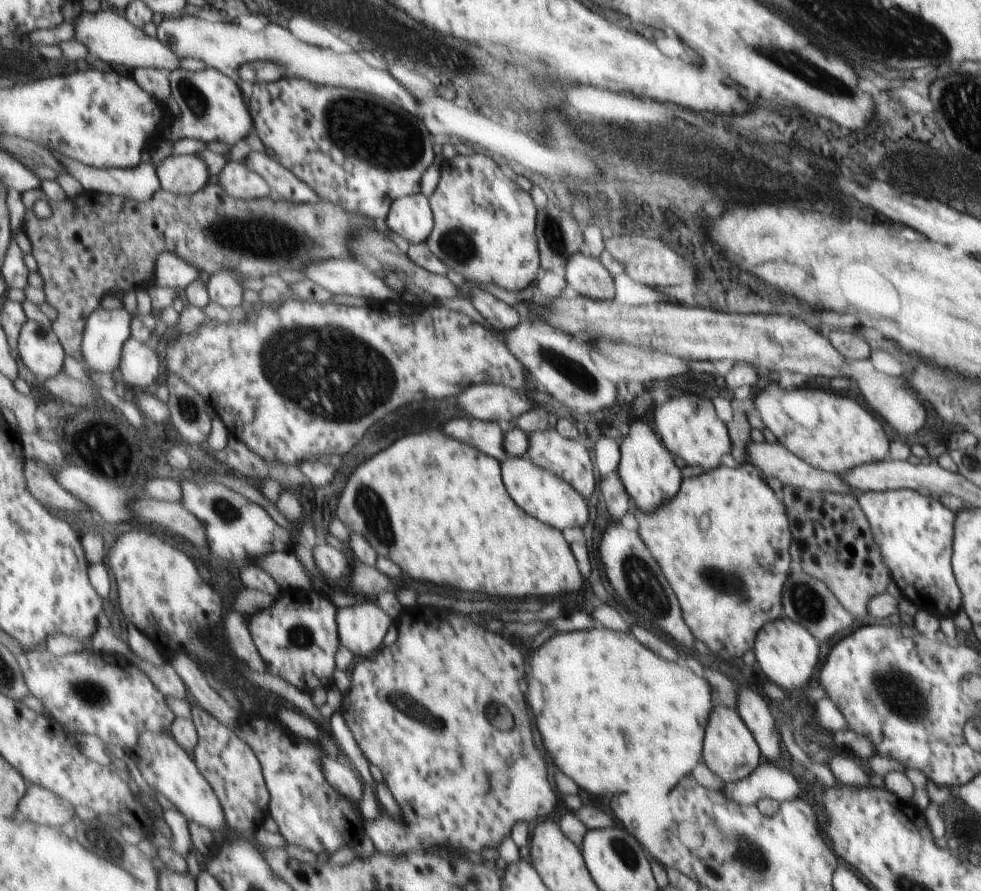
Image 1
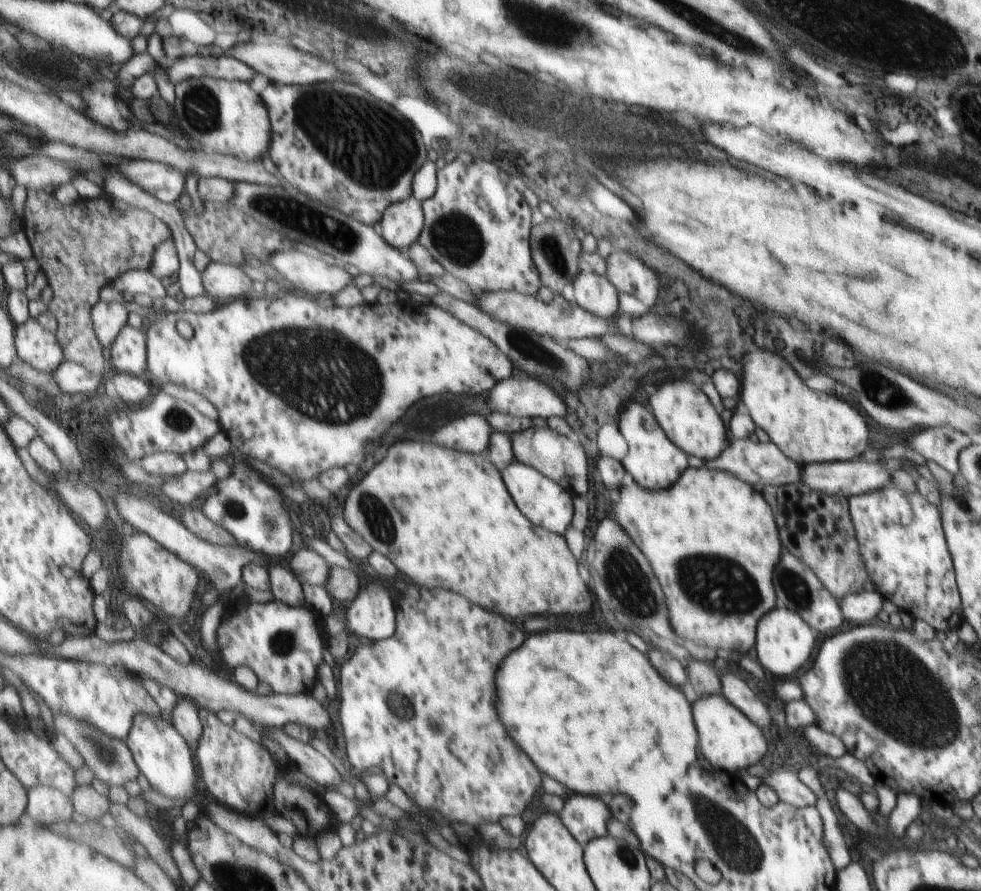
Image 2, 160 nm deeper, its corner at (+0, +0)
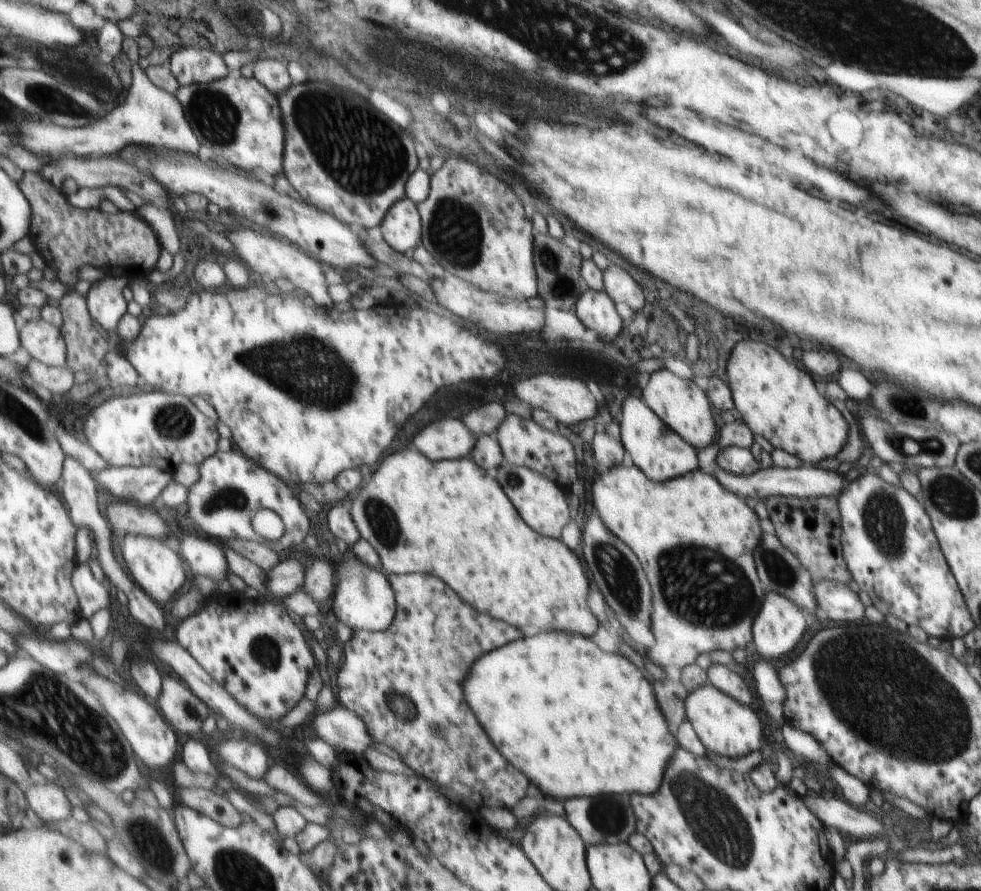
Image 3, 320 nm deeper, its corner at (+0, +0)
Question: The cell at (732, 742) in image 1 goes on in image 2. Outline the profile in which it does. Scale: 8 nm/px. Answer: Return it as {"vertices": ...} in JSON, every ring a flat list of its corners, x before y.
{"vertices":[[710,694,691,703,693,722,698,734,698,748,713,769,737,773,738,769,757,764,765,754,765,738,761,729,723,695]]}

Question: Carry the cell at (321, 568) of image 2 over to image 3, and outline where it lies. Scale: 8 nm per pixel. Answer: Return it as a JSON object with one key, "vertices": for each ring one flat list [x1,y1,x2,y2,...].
{"vertices":[[285,557,275,568,265,571,266,590,284,599,304,588,306,567,303,566,303,561,305,559,291,560]]}

